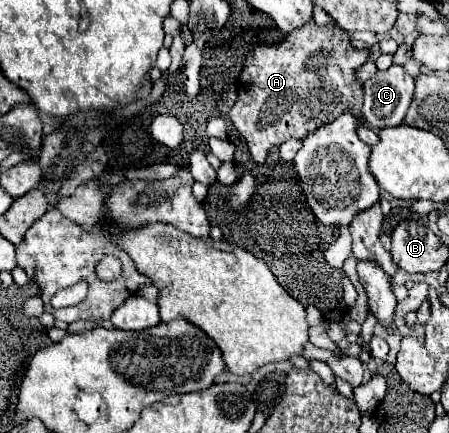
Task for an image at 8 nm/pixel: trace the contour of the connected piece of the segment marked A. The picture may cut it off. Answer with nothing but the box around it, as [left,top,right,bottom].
[229,21,371,165]

